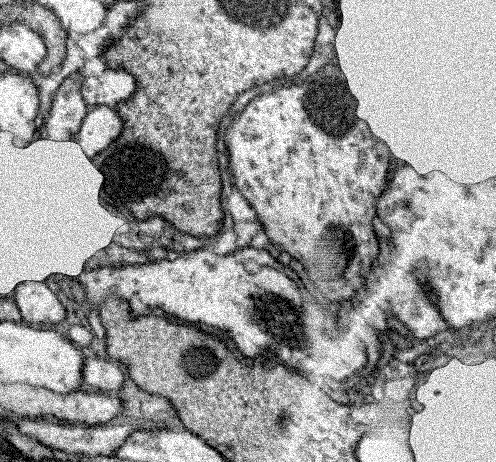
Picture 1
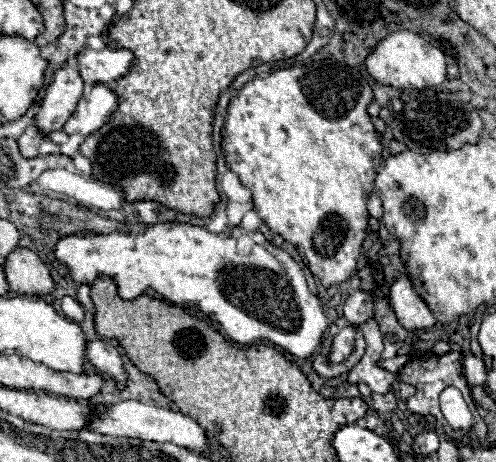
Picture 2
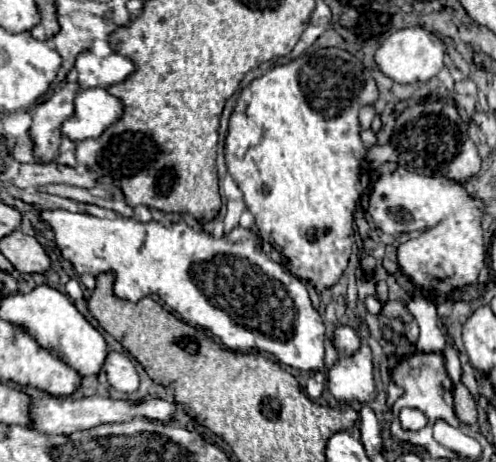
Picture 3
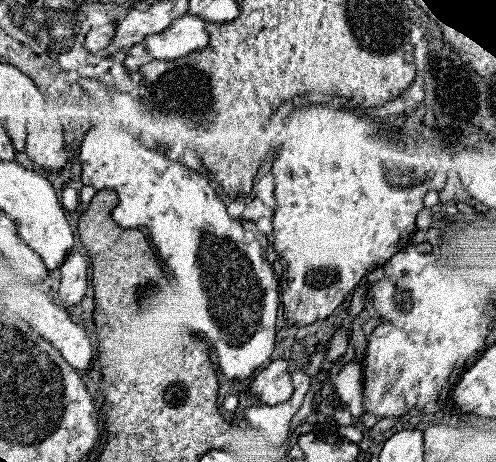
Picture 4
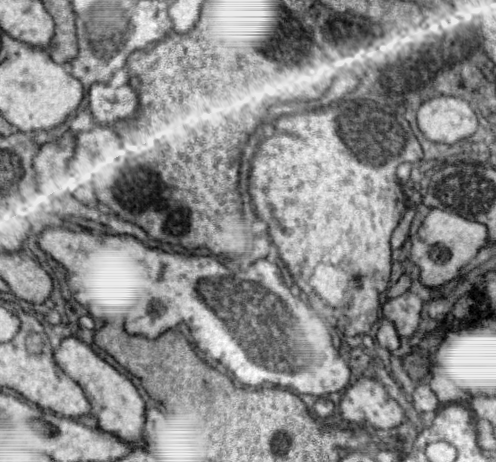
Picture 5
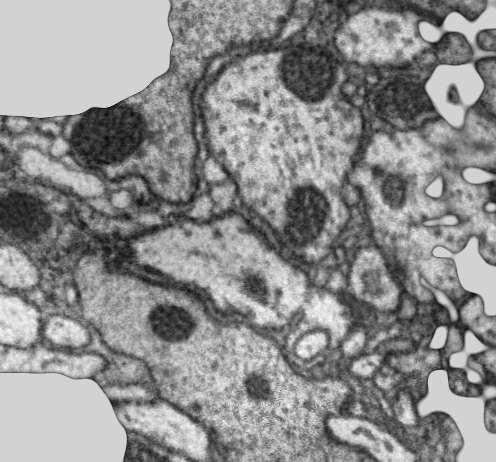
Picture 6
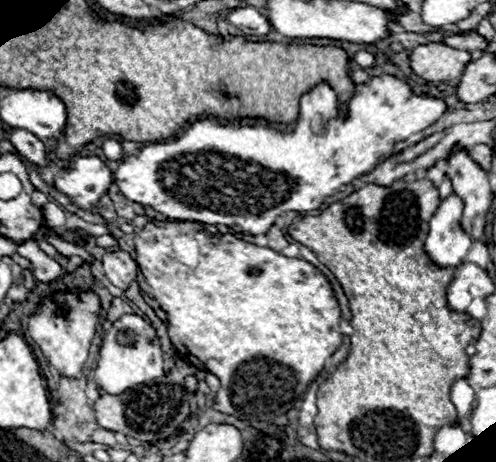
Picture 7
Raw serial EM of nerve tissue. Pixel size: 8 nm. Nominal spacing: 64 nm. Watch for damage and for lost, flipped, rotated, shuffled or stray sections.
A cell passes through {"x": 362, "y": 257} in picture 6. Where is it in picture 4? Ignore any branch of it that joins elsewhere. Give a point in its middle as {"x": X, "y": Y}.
{"x": 348, "y": 384}

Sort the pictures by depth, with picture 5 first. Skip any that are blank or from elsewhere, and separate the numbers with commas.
5, 7, 3, 4, 2, 1, 6

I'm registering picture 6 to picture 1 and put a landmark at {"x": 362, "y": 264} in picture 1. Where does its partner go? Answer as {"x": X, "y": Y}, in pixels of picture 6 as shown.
{"x": 332, "y": 231}

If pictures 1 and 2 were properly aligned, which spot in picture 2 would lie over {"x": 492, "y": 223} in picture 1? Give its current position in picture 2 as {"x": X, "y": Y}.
{"x": 482, "y": 218}

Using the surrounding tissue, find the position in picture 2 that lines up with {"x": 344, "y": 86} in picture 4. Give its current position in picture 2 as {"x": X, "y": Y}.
{"x": 261, "y": 55}

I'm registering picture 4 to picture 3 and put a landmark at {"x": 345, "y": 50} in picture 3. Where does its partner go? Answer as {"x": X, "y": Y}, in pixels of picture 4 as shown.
{"x": 414, "y": 143}

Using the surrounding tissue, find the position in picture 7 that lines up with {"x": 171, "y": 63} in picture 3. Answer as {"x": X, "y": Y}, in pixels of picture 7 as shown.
{"x": 420, "y": 330}

